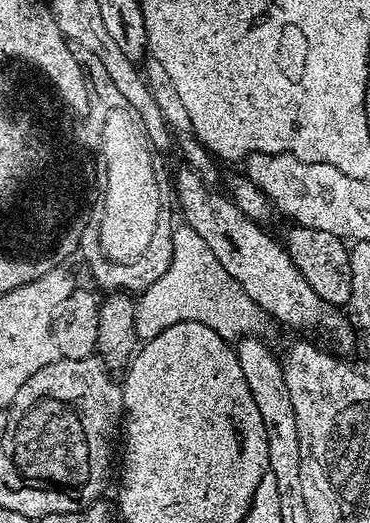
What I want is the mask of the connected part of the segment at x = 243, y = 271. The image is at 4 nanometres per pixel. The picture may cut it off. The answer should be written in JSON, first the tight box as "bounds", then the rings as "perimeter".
{"bounds":[176,167,353,354],"perimeter":[[[181,167],[176,176],[176,200],[180,203],[180,212],[184,215],[187,227],[206,246],[210,246],[210,254],[214,254],[216,262],[238,282],[238,286],[256,303],[265,317],[273,316],[280,324],[289,324],[292,328],[321,328],[332,335],[336,343],[335,351],[345,354],[352,348],[353,325],[340,317],[341,313],[330,304],[325,304],[314,290],[310,290],[310,282],[302,278],[302,274],[292,264],[288,249],[279,239],[276,240],[268,232],[263,232],[261,225],[255,220],[246,218],[242,210],[223,191],[215,192],[197,172],[191,168]]]}

